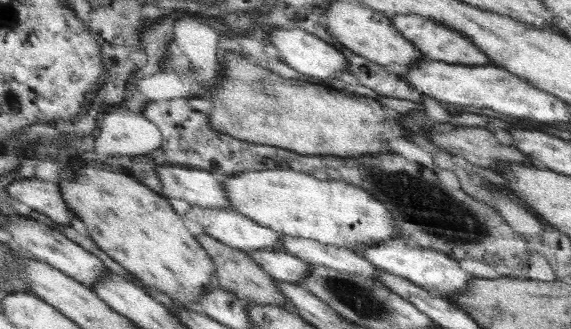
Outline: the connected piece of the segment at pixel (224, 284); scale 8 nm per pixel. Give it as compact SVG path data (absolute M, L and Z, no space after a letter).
M201 234L201 246L213 254L213 262L216 265L216 282L226 291L233 293L239 299L245 299L253 305L278 305L288 308L290 301L279 289L279 282L268 271L257 263L246 251L242 251L213 238L212 235Z

